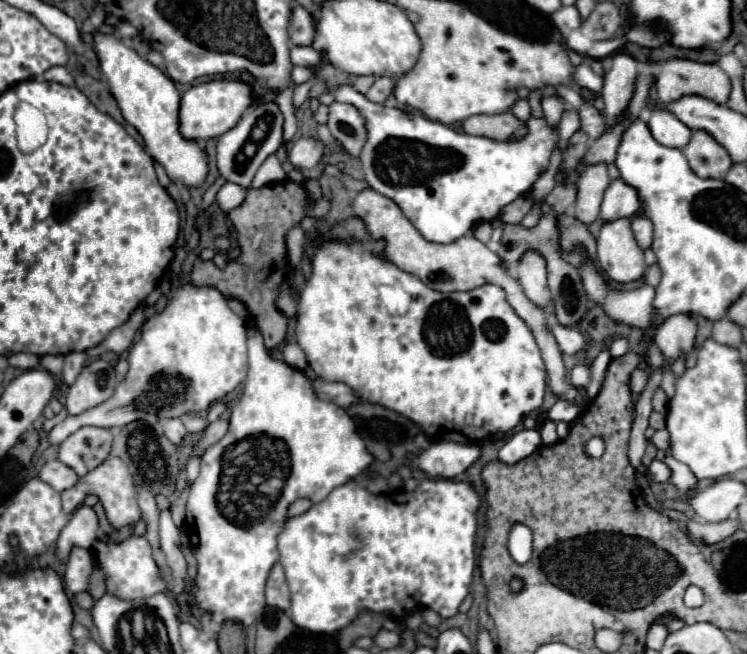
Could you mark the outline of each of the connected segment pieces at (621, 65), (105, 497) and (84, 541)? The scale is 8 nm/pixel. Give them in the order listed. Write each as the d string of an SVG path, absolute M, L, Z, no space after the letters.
M615 53L609 59L609 67L603 75L603 91L601 97L605 101L605 117L607 123L615 123L619 119L633 95L635 79L637 79L637 59L629 53Z
M107 457L95 471L79 477L73 487L63 491L61 497L63 499L83 499L87 495L97 495L99 497L99 503L103 505L107 521L111 523L113 529L121 529L125 525L137 525L137 521L139 521L139 507L135 503L131 471L127 471L127 463L123 463L123 459Z
M91 507L77 509L57 539L57 549L55 549L57 559L61 563L67 563L73 547L85 547L85 549L93 547L93 543L97 541L97 531L99 523L93 509Z

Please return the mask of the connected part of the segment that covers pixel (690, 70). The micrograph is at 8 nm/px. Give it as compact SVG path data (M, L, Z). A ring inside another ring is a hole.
M669 59L661 65L655 91L661 103L675 101L681 95L703 95L715 103L725 103L731 93L731 81L717 63Z

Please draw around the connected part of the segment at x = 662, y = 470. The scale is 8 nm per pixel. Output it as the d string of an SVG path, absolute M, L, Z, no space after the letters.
M653 459L653 461L651 461L651 465L647 467L647 473L651 475L651 479L653 479L655 483L665 483L665 481L669 481L669 477L671 477L669 467L667 467L663 461L659 461L659 459Z

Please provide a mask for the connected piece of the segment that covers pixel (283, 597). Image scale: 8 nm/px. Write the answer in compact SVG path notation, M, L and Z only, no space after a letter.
M277 563L267 579L267 605L275 607L279 611L289 609L289 587L285 581L283 567Z

